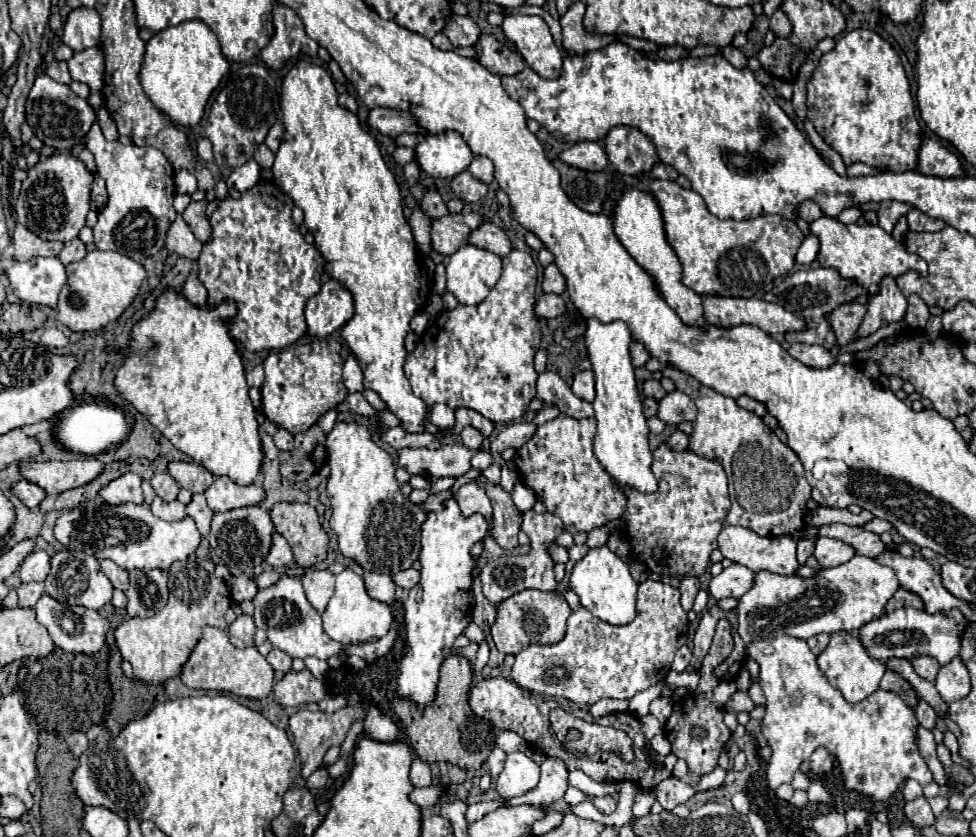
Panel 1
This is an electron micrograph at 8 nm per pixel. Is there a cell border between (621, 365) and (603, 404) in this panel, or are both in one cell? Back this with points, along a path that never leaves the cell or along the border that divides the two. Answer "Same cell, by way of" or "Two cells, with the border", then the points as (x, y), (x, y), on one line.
Same cell, by way of (606, 402)

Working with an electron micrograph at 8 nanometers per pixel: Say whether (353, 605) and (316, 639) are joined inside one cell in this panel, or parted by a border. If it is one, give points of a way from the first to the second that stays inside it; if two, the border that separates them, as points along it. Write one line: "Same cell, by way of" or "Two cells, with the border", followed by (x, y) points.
Two cells, with the border (321, 614), (324, 631), (334, 641), (353, 646), (377, 641), (385, 637), (389, 633), (391, 624), (395, 623)

